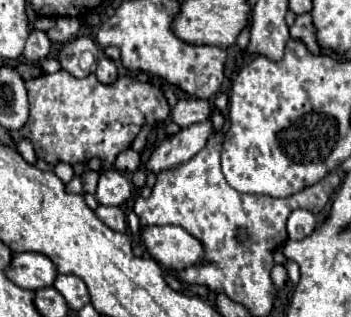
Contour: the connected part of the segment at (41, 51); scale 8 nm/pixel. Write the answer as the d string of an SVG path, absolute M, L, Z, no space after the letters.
M31 31L25 51L23 51L25 61L29 61L29 63L43 61L45 57L49 57L49 53L51 53L51 43L49 43L45 31Z

